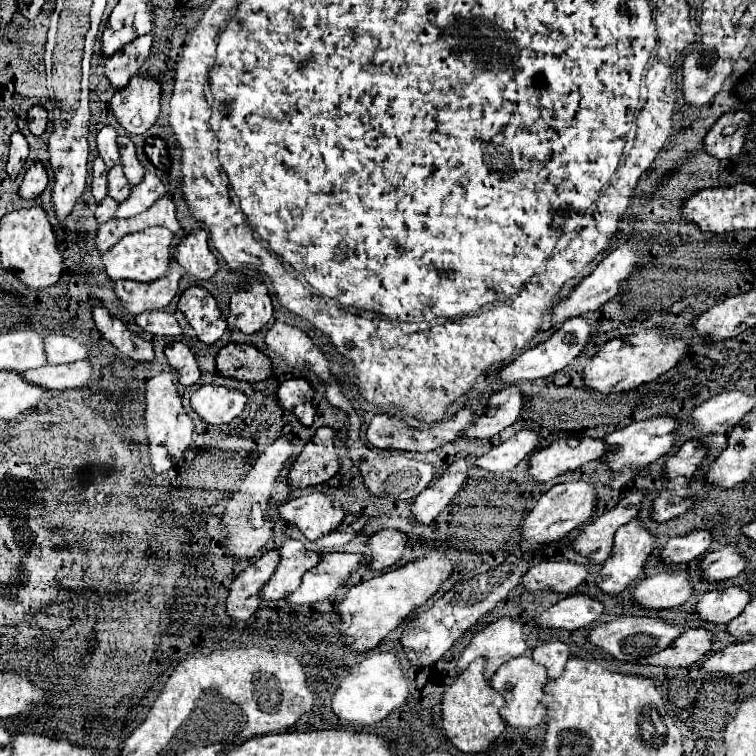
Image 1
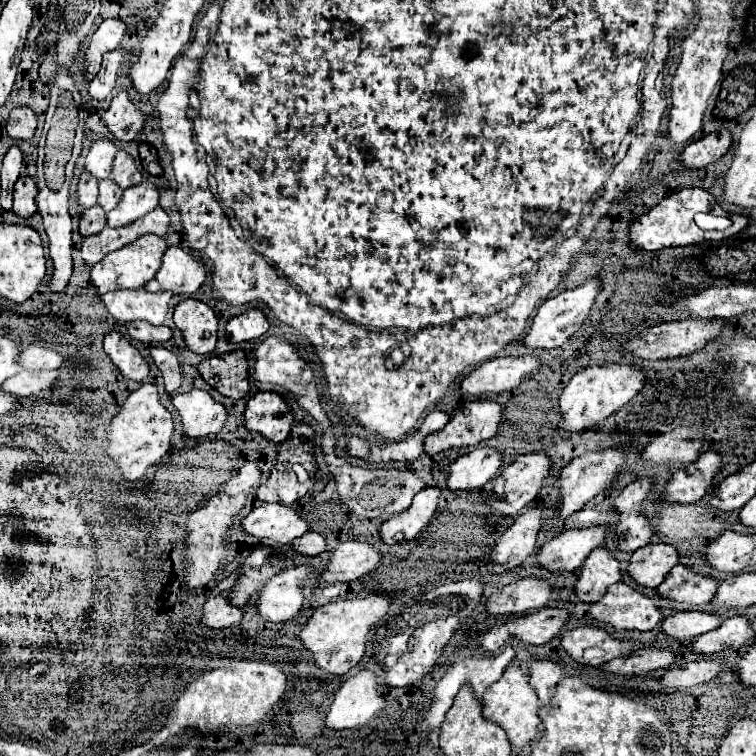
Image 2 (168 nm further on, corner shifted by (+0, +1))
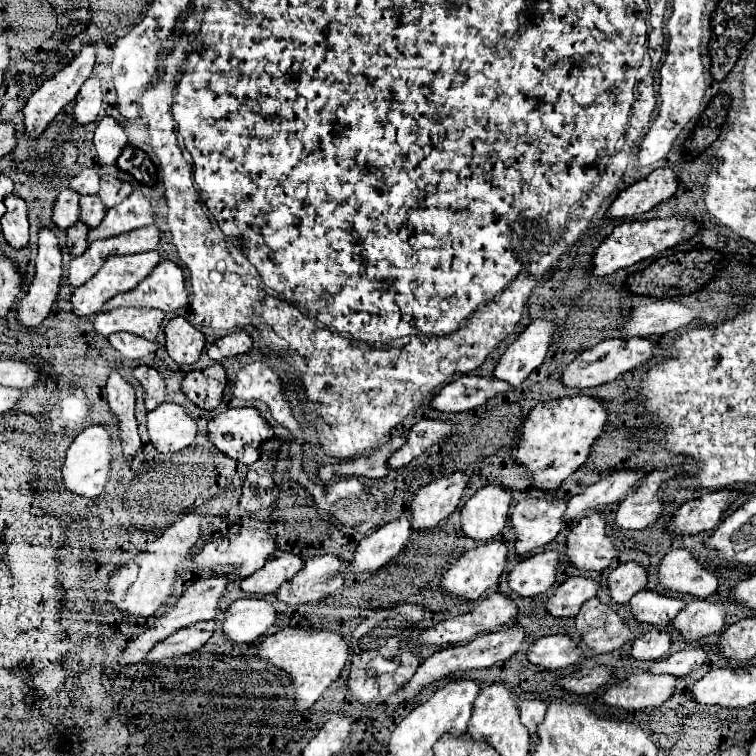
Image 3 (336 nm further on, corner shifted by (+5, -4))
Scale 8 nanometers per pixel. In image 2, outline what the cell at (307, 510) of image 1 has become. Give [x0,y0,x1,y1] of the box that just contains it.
[243,503,309,545]

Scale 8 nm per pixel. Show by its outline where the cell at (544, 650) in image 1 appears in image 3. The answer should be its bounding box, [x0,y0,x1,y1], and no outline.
[520,700,546,736]

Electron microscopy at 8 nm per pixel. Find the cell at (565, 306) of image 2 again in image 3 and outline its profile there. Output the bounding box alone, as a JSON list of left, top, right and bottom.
[492,320,556,388]

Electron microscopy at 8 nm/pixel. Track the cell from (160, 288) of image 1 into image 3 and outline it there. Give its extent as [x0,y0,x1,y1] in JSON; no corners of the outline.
[94,308,164,340]

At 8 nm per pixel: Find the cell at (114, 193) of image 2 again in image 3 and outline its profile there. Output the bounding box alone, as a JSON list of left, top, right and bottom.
[80,196,106,228]

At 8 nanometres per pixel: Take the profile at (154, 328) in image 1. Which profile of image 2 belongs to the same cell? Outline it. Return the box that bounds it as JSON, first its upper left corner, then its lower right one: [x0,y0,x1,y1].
[127,321,173,345]

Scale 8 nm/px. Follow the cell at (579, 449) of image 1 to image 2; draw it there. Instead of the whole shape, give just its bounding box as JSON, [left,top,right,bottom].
[489,453,553,515]

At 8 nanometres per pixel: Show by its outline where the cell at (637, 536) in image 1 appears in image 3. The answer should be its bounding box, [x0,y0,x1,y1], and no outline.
[546,578,598,618]

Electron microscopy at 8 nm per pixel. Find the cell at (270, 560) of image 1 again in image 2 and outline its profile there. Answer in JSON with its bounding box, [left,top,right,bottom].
[203,591,243,629]

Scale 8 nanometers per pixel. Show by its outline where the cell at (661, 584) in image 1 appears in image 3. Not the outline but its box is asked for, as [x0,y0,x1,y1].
[574,598,634,654]

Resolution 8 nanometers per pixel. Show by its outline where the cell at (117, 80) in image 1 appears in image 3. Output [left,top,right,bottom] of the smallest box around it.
[72,76,102,124]

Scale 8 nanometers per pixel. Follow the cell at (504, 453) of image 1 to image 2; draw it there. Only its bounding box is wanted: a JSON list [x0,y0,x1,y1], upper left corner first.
[447,447,503,491]

